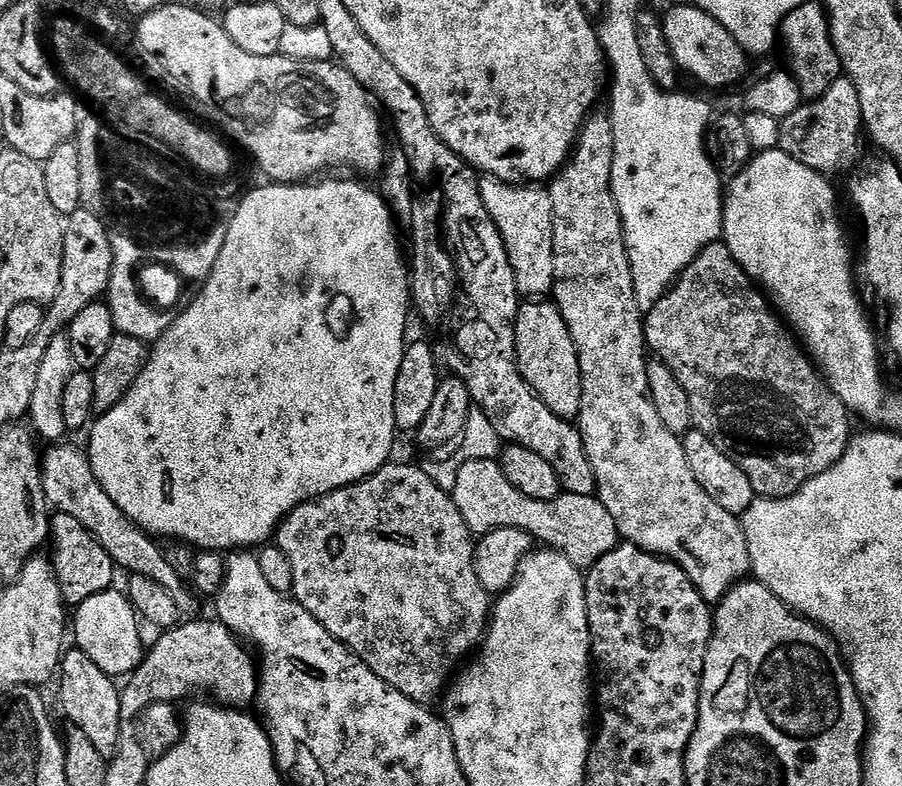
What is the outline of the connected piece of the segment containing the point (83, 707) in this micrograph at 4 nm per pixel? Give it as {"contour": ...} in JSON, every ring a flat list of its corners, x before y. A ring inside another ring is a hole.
{"contour":[[69,647,65,651,58,669,60,680,60,704,71,723,98,749,98,754,111,758,116,754,120,741,120,688,113,677,107,676,81,648]]}

